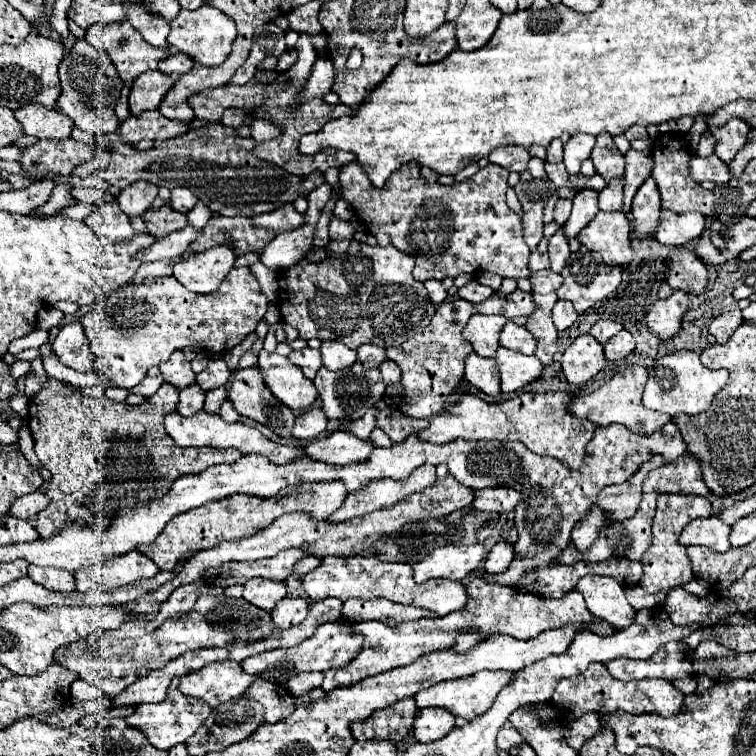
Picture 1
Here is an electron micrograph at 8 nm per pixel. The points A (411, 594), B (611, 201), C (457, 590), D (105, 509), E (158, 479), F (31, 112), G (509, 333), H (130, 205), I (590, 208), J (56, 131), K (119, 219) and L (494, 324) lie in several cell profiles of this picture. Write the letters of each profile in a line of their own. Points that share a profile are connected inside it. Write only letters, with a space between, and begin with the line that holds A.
A C
B
D E
F J
G
H
I
K
L

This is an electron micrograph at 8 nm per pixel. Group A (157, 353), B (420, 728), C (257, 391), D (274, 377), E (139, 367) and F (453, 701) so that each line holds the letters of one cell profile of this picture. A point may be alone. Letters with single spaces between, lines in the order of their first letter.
A E
B
C
D
F

